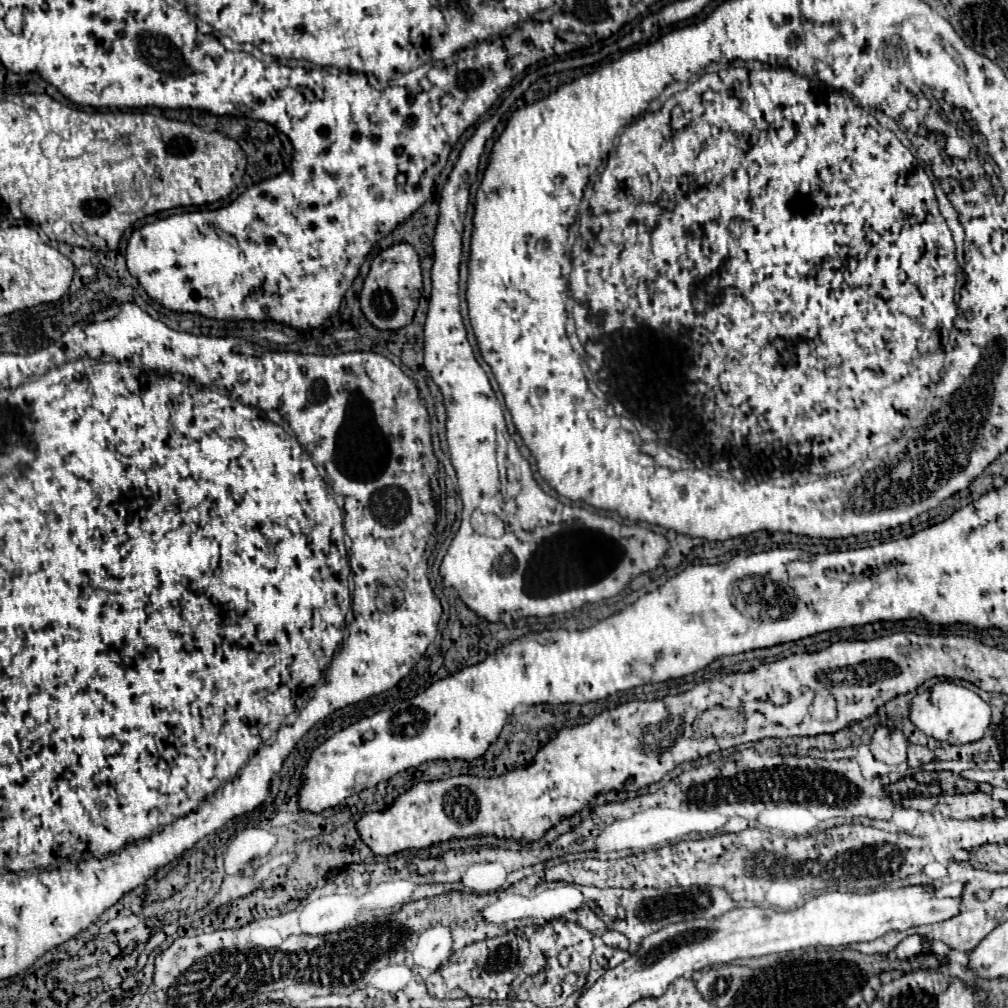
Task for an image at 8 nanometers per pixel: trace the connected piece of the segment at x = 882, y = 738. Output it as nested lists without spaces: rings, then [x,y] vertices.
[[[878,726],[870,740],[870,750],[874,758],[886,764],[906,762],[906,748],[908,748],[906,736],[890,726]]]

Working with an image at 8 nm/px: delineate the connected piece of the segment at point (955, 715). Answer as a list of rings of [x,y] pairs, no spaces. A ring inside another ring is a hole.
[[[938,682],[930,690],[918,692],[910,700],[910,722],[926,736],[950,744],[968,744],[980,740],[990,724],[990,706],[972,690],[954,682]]]

